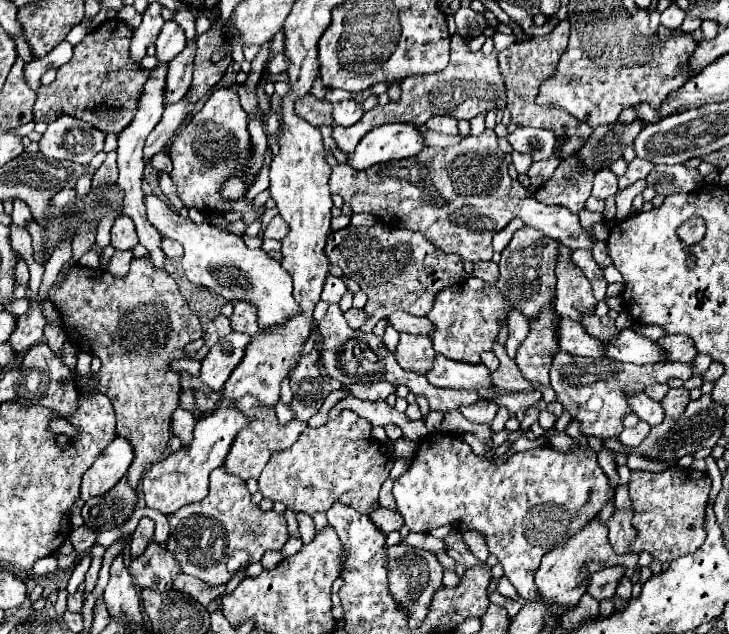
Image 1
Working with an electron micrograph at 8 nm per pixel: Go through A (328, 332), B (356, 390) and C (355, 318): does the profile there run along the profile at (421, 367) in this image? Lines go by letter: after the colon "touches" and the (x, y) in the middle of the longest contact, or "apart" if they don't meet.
A: touches (406, 369)
B: apart
C: apart

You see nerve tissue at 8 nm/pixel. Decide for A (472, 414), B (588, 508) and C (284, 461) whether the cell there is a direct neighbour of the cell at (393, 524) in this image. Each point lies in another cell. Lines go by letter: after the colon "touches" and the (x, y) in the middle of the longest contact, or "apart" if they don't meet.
A: apart
B: touches (401, 516)
C: touches (372, 507)

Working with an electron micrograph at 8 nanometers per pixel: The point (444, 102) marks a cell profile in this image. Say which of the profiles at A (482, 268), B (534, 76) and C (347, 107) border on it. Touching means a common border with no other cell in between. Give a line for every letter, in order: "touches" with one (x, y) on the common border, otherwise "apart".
A: apart
B: touches (502, 78)
C: touches (351, 124)

